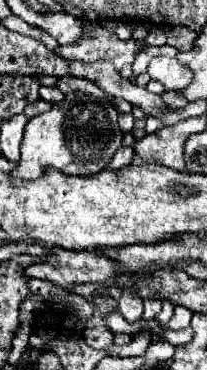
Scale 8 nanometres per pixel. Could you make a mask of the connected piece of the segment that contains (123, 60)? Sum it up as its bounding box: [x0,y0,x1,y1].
[56,24,166,70]

